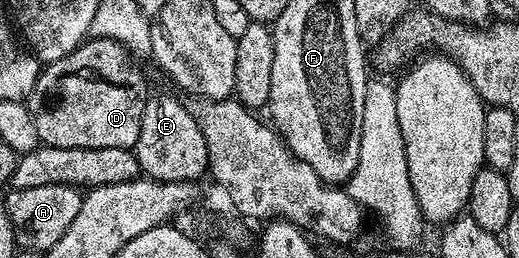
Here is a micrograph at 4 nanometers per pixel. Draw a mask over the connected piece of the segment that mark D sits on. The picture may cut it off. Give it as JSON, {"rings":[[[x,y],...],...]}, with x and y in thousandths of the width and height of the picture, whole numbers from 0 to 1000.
{"rings":[[[91,244],[73,283],[69,333],[54,376],[54,415],[73,504],[73,539],[91,574],[256,578],[262,535],[270,535],[270,457],[277,457],[283,384],[285,326],[266,326],[254,310],[212,310],[173,264],[135,271],[108,295],[108,264]]]}

